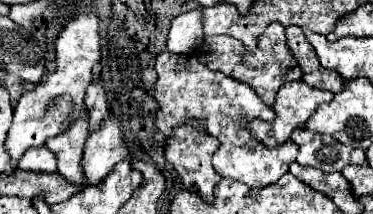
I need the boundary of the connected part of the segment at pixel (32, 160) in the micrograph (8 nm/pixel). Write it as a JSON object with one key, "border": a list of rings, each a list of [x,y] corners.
{"border":[[[45,146],[29,148],[29,152],[25,152],[25,156],[19,160],[19,168],[33,172],[57,172],[57,158]]]}

